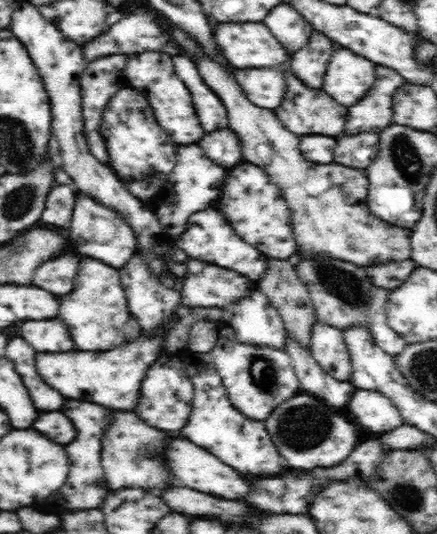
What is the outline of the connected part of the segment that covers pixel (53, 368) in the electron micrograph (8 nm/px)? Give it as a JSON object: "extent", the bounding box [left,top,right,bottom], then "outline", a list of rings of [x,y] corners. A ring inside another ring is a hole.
{"extent":[40,335,164,411],"outline":[[[140,335],[134,342],[124,343],[119,347],[100,352],[83,350],[60,352],[60,354],[40,354],[40,374],[60,390],[66,398],[86,402],[100,402],[100,406],[116,410],[133,411],[138,405],[140,384],[146,376],[146,370],[155,363],[158,354],[162,352],[164,335],[148,339]],[[106,352],[106,354],[102,354]],[[88,390],[88,392],[86,392]]]}

